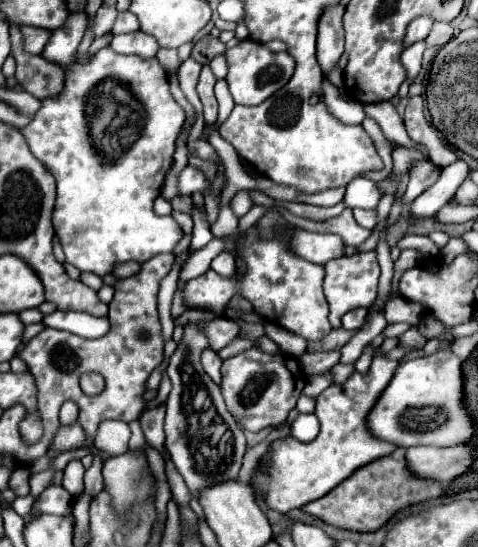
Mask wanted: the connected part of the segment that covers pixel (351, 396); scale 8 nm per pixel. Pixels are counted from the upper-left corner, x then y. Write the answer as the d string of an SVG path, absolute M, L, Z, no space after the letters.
M377 354L373 356L373 364L367 374L353 372L347 378L347 382L329 386L323 394L319 394L315 416L321 422L321 432L313 442L305 444L293 436L287 436L269 444L267 460L263 460L253 470L251 486L253 490L263 494L271 510L287 514L289 510L301 508L307 502L325 496L331 488L335 488L347 476L351 476L357 468L395 450L395 446L385 444L369 434L365 418L373 408L377 396L389 384L397 364L399 362L391 362L383 354Z

